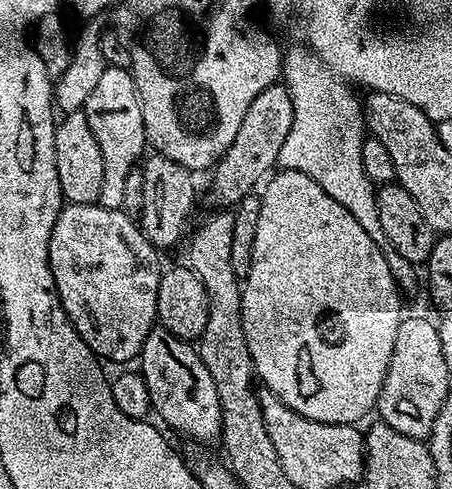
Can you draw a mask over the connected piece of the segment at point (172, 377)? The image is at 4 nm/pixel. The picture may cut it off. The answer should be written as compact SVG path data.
M156 326L145 338L141 373L149 390L151 407L175 432L188 436L199 446L208 446L223 435L221 426L221 398L217 398L217 385L209 375L205 362L201 362L199 349L194 343L175 337L169 330Z

